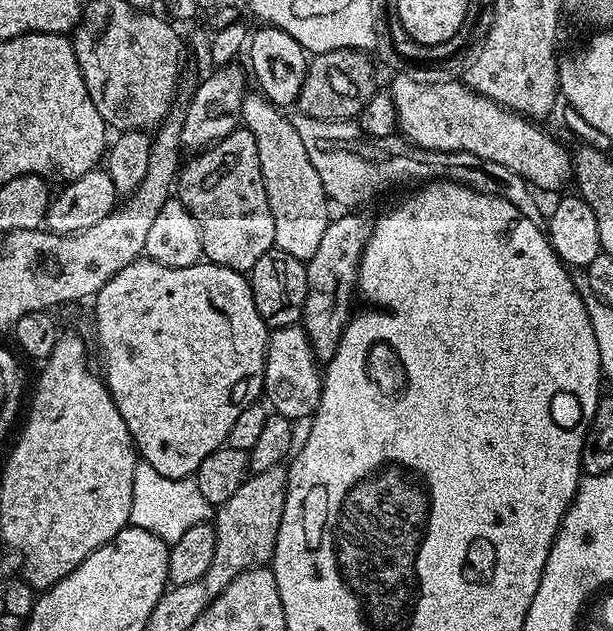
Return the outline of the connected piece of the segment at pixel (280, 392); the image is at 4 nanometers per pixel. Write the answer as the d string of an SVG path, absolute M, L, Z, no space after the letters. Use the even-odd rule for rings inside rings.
M303 326L274 328L267 337L267 356L263 374L263 395L270 410L292 421L310 419L319 407L322 392L321 367Z

